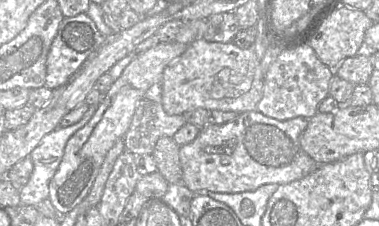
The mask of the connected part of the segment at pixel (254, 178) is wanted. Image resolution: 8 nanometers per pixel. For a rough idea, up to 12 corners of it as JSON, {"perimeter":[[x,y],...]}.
{"perimeter":[[253,110],[180,146],[182,183],[233,194],[320,166],[308,120]]}

